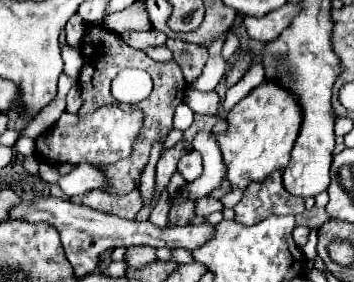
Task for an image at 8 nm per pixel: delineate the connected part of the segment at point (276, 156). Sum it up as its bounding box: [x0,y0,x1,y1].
[216,81,302,209]

